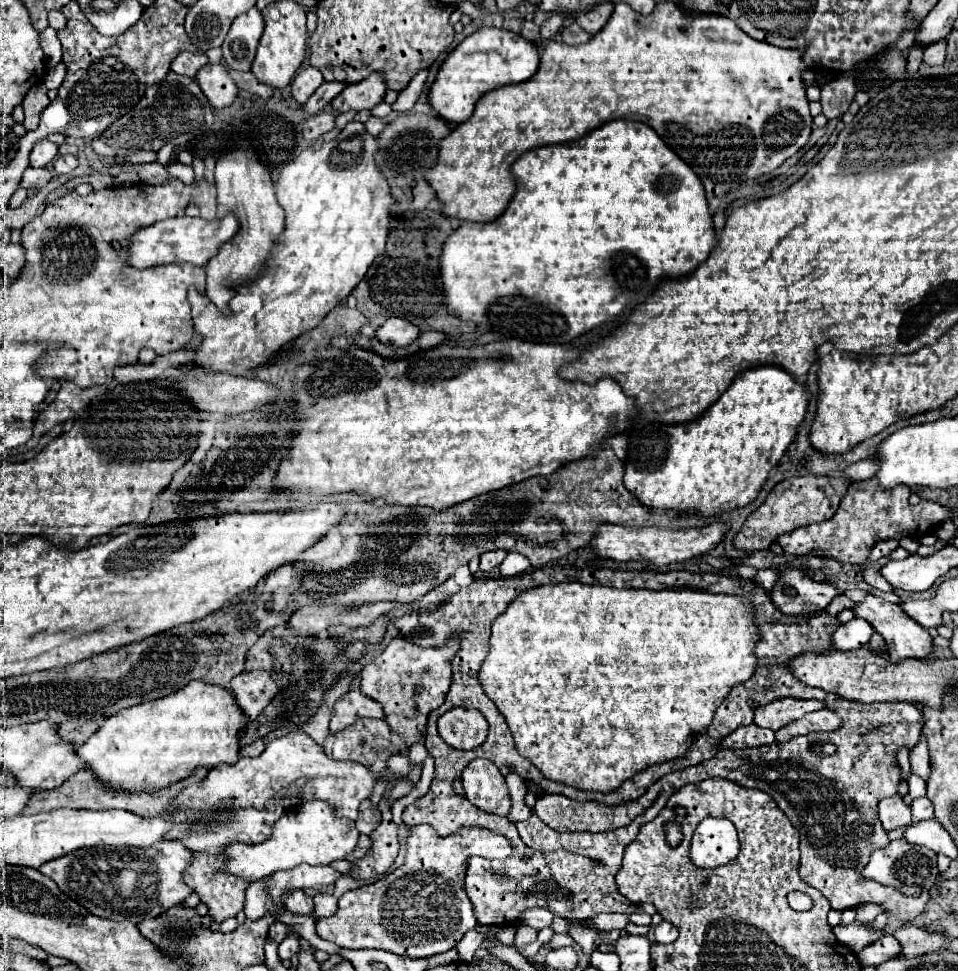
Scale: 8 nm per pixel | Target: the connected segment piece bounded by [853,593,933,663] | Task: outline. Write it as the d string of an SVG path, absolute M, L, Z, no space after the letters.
M867 593L865 599L861 603L855 603L853 607L853 613L855 617L861 617L865 619L879 635L883 635L885 643L887 643L887 649L891 651L891 661L897 663L899 659L923 659L931 653L933 649L933 643L931 643L931 635L927 629L919 627L913 619L907 619L907 615L903 615L903 609L899 605L893 605L893 603L887 603L883 601L881 597L875 597L873 593Z

